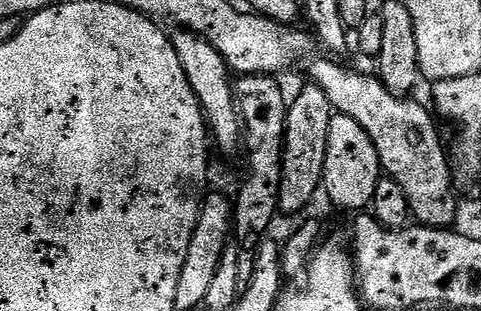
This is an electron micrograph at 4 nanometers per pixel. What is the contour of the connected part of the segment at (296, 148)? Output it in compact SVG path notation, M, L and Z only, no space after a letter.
M304 84L287 107L287 127L283 133L283 167L279 185L279 208L285 215L299 214L320 193L325 172L325 152L329 148L332 108L321 88Z

